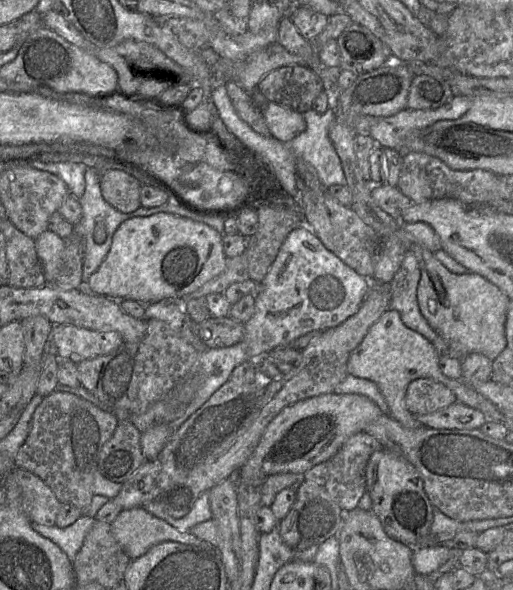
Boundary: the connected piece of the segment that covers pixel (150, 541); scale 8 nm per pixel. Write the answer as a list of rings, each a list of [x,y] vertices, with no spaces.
[[[143,507],[122,510],[111,523],[111,531],[131,560],[141,557],[161,542],[196,545],[202,541],[189,532],[176,530]]]

